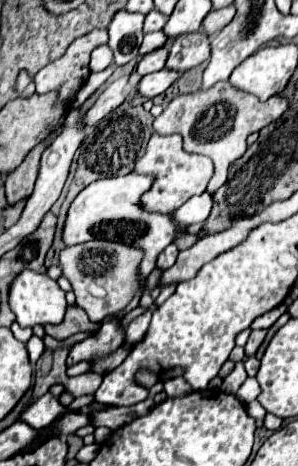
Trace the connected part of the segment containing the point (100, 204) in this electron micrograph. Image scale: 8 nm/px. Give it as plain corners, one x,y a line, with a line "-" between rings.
129,173
125,177
121,177
121,175
101,177
101,179
93,181
91,185
87,185
85,189
81,189
81,193
73,199
73,203
69,205
69,211
67,211
67,219
65,219
65,227
63,227
65,245
77,245
77,243
91,241
91,239
121,239
121,241
129,241
129,245
143,247
145,257
141,263
141,277
143,277
143,285
145,285
145,279
151,273
151,269
155,267
159,253
173,241
177,229
183,227
183,225
171,221
169,215
145,213
137,205
139,197
141,197
141,193
145,193
145,189
149,189
149,177
135,175
135,173

